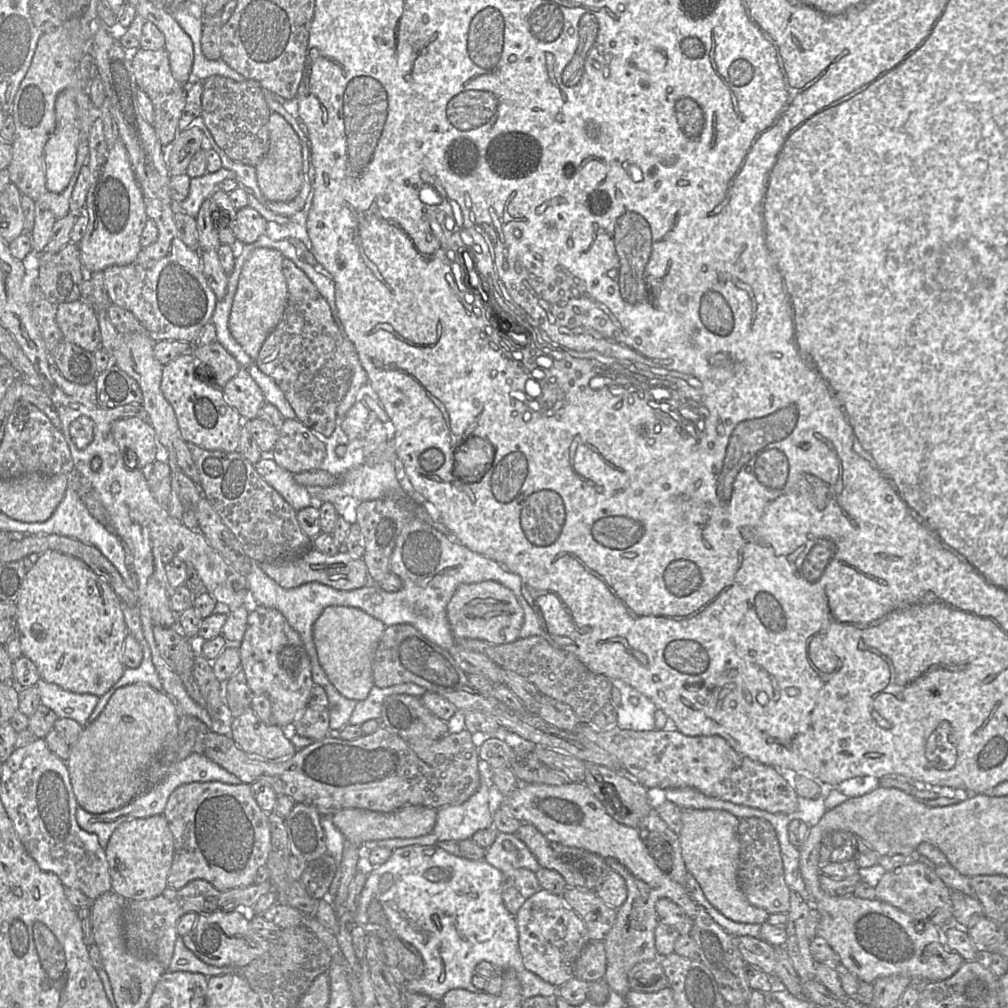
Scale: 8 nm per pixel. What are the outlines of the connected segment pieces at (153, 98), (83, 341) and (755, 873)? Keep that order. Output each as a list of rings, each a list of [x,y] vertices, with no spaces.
[[[138,48],[136,55],[131,59],[136,84],[147,94],[153,109],[153,128],[163,147],[170,147],[178,133],[178,122],[186,104],[188,85],[182,85],[172,75],[169,56],[165,49],[147,50]]]
[[[81,300],[60,303],[56,306],[56,322],[62,339],[95,352],[101,345],[101,334],[96,311]]]
[[[739,818],[738,839],[738,885],[747,900],[768,914],[787,913],[790,907],[790,889],[785,882],[779,840],[774,827],[762,818]]]

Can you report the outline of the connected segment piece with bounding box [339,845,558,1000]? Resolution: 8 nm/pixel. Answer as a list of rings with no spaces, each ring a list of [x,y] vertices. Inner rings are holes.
[[[409,845],[409,846],[396,848],[393,850],[390,858],[384,864],[377,866],[375,868],[369,868],[366,883],[360,894],[356,917],[355,917],[355,914],[350,913],[346,909],[346,903],[345,903],[345,912],[339,913],[339,923],[341,926],[344,925],[349,933],[353,929],[353,922],[355,922],[355,925],[360,925],[360,926],[367,925],[369,923],[368,914],[367,914],[368,905],[372,900],[378,900],[381,903],[393,930],[397,933],[399,937],[401,937],[405,941],[412,944],[418,950],[418,952],[421,954],[423,958],[424,972],[422,976],[419,979],[407,981],[403,986],[403,989],[409,993],[424,994],[435,1000],[441,1000],[442,997],[449,990],[452,990],[452,989],[466,989],[469,992],[473,992],[473,993],[480,992],[480,990],[473,985],[472,977],[475,975],[475,968],[477,964],[482,961],[488,961],[495,966],[497,971],[503,971],[506,969],[513,969],[516,971],[521,985],[521,994],[524,1000],[527,998],[531,998],[533,996],[544,996],[544,997],[553,999],[554,996],[557,994],[558,988],[548,982],[545,982],[536,974],[528,971],[523,964],[522,956],[519,949],[519,943],[518,943],[519,935],[517,930],[516,919],[507,910],[504,904],[504,901],[502,899],[501,879],[502,879],[502,872],[496,869],[495,867],[491,866],[490,864],[488,864],[484,859],[469,860],[464,857],[455,856],[446,852],[444,849],[441,849],[437,845]]]

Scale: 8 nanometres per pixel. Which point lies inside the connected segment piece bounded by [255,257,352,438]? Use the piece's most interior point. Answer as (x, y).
(304, 354)

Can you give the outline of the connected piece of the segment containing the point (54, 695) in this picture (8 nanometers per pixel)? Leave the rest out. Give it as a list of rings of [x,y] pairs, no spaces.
[[[40,678],[36,684],[40,704],[51,709],[58,718],[73,719],[83,728],[96,707],[99,697],[92,694],[71,693]]]

